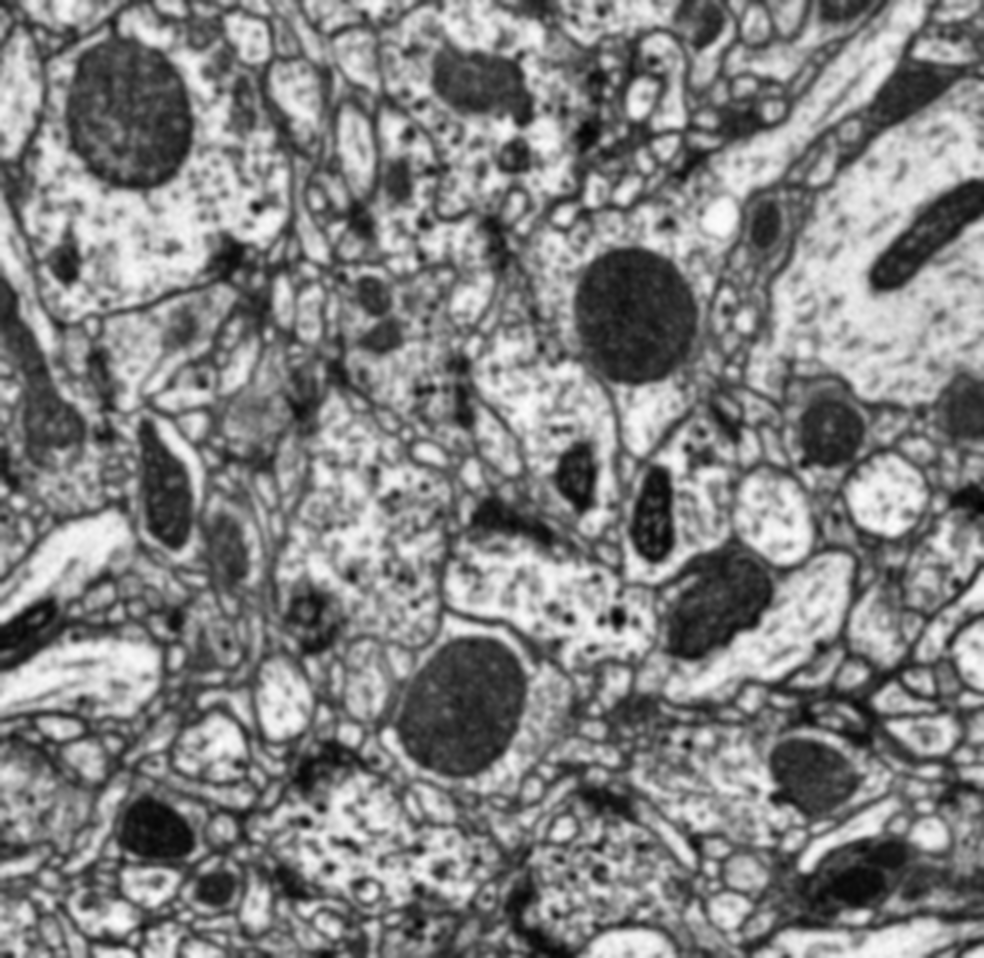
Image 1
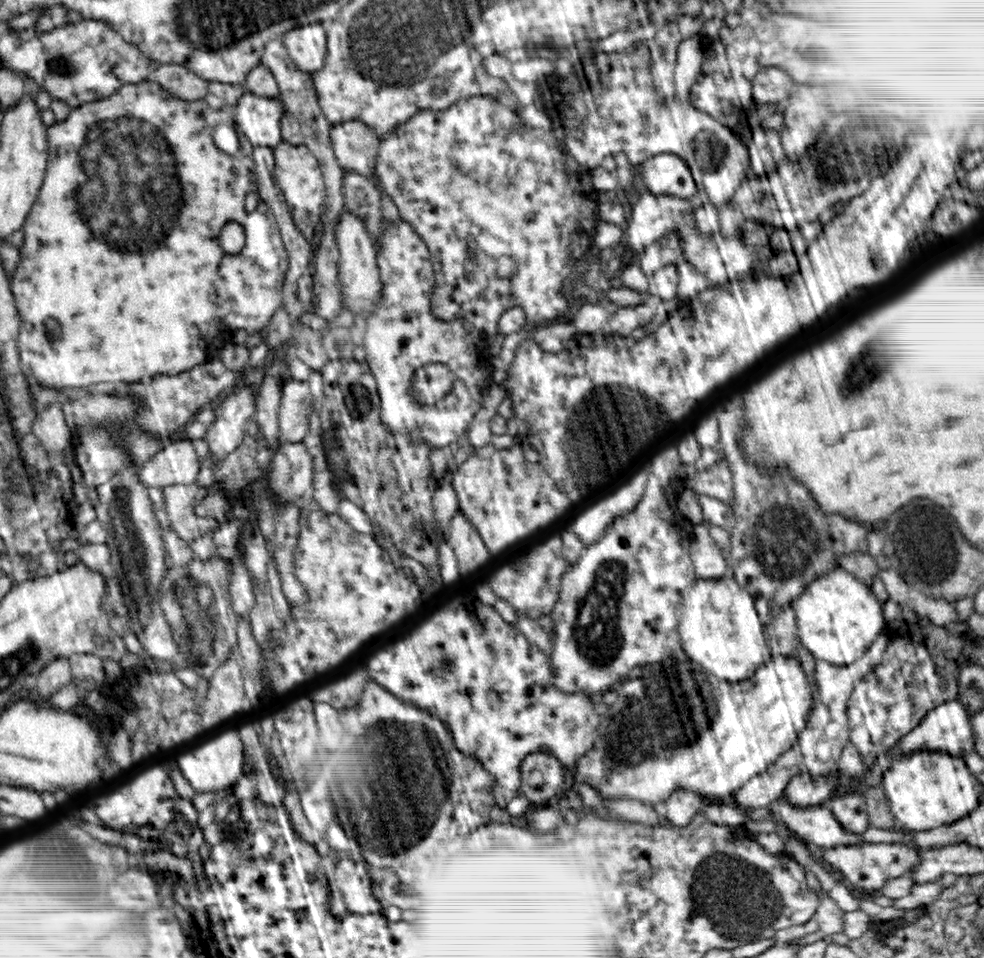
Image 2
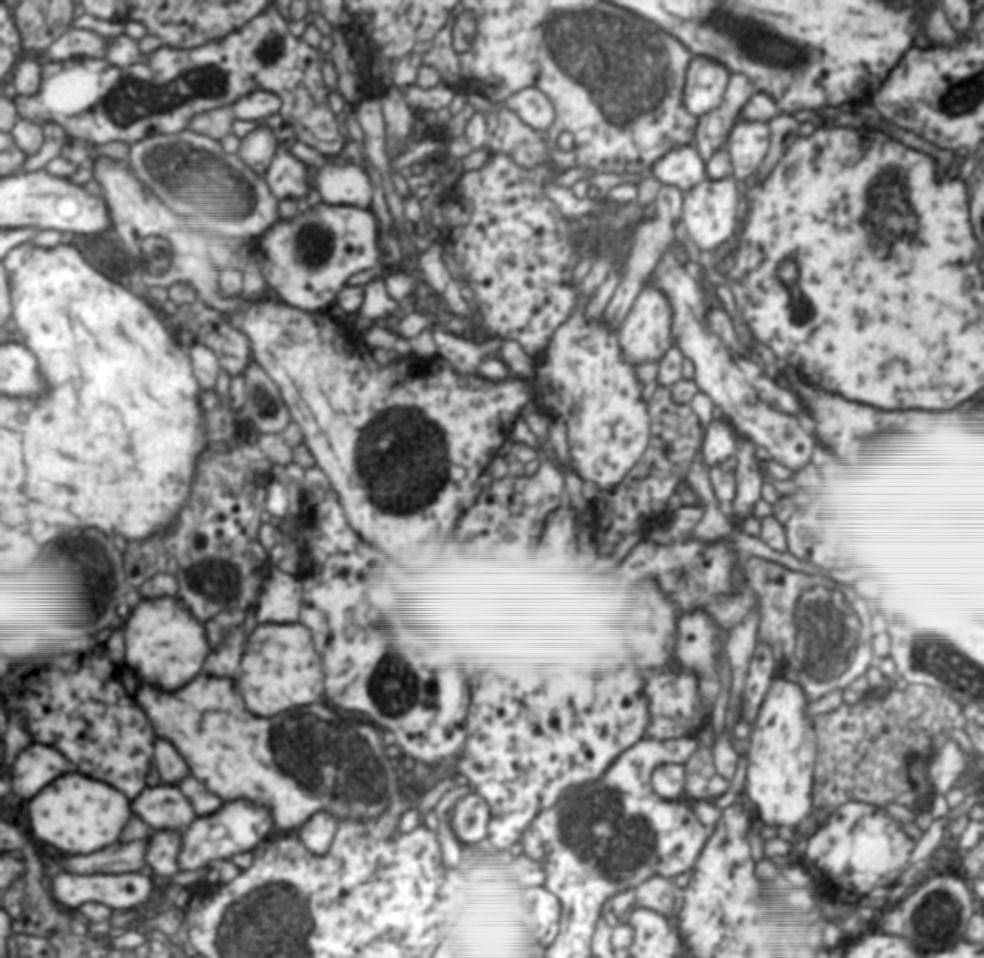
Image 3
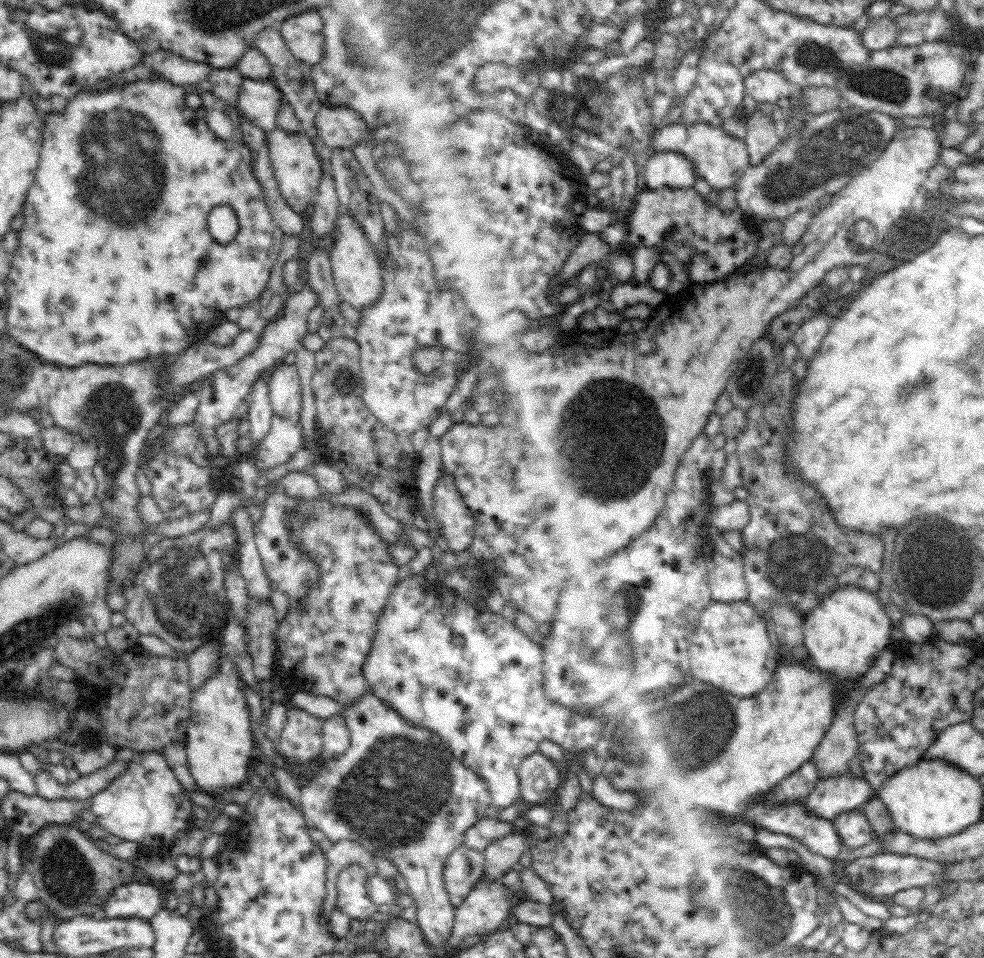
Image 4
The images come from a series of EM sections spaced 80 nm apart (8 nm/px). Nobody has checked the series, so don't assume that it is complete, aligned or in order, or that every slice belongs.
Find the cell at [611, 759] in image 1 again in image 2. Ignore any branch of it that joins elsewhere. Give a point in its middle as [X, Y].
[481, 839]

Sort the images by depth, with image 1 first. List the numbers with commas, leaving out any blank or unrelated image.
1, 2, 4, 3

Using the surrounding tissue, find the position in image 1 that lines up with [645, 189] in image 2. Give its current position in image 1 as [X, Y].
[642, 65]

